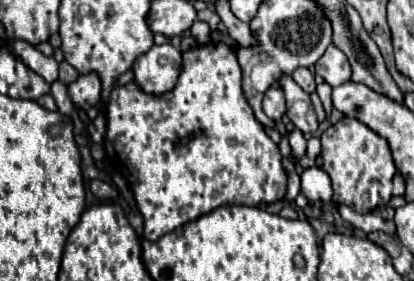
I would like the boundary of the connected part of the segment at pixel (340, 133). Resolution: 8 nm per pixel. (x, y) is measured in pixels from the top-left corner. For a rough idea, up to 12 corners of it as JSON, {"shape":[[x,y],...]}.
{"shape":[[343,117],[321,135],[333,201],[369,213],[393,197],[389,143]]}

